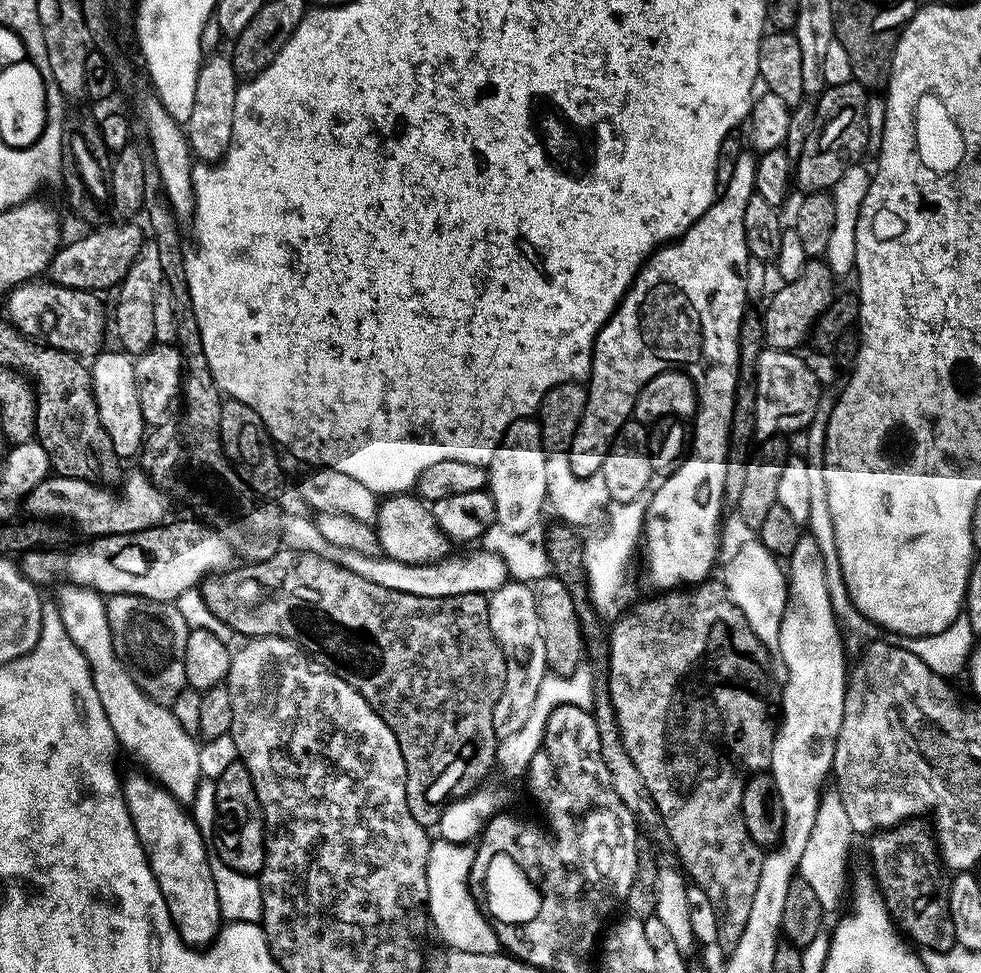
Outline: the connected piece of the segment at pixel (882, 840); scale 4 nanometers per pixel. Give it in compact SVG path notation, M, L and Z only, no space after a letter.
M919 819L905 820L902 824L896 824L893 828L881 828L879 832L871 833L872 840L872 869L871 875L876 881L876 887L880 889L886 910L892 915L896 927L913 945L921 944L921 949L929 952L948 952L957 947L954 926L948 909L949 877L946 868L937 851L937 843L934 841L934 832L931 827L920 824Z

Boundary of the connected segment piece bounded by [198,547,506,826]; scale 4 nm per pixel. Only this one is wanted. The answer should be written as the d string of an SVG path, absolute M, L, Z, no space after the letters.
M281 547L279 552L276 552L271 556L269 560L257 560L255 562L246 562L239 566L233 567L227 572L219 574L213 574L203 581L199 585L198 592L202 597L205 609L215 614L224 624L228 625L229 629L233 633L239 634L241 637L247 638L249 636L277 636L278 638L286 638L291 640L293 644L299 644L309 656L315 658L324 667L328 668L338 678L342 678L350 686L354 686L354 690L358 690L362 694L362 698L366 698L368 705L374 709L382 718L382 722L386 722L386 726L390 726L390 730L394 734L394 738L398 738L398 746L402 750L402 758L406 762L406 802L410 806L410 814L417 820L418 823L425 826L439 825L442 814L449 806L453 804L455 800L460 800L463 796L468 796L471 792L475 792L477 788L481 787L485 783L484 780L492 772L492 767L497 767L496 760L496 745L498 743L498 737L494 730L494 706L498 706L498 698L502 694L502 686L504 685L504 679L506 678L506 662L504 661L504 655L500 649L500 643L494 638L494 630L490 630L490 618L488 617L488 596L482 592L471 592L470 594L458 594L457 596L443 596L442 598L422 598L418 594L402 594L402 590L390 590L386 586L378 586L378 582L368 582L366 578L362 578L358 574L354 574L350 570L346 570L340 564L335 564L333 560L327 560L322 558L318 554L310 554L309 552L299 552L293 548Z

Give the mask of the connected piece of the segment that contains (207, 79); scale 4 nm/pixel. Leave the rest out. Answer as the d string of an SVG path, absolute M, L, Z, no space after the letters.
M227 55L212 56L201 63L194 86L194 110L186 125L188 146L193 157L200 162L219 162L224 159L234 134L234 98L238 77L231 59Z

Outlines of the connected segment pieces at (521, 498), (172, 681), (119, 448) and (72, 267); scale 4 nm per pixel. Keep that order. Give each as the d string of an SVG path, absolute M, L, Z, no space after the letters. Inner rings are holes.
M536 418L515 422L504 431L504 438L496 448L488 470L487 492L492 496L496 511L496 524L506 532L525 532L541 523L540 511L545 511L546 462L549 453L540 441L542 430Z
M118 594L107 597L104 609L112 631L112 649L123 662L124 669L151 700L171 706L174 698L188 687L186 638L190 629L179 607L167 600Z
M102 351L91 361L92 393L98 406L98 418L102 418L102 426L106 434L110 434L110 442L117 456L127 458L141 451L145 443L144 415L142 406L138 406L138 390L134 382L134 360L125 351ZM141 443L141 444L140 444Z
M120 222L124 224L104 224L93 227L93 232L80 236L77 240L65 243L54 254L47 275L50 280L64 287L101 290L115 289L126 278L130 266L138 258L140 248L146 241L146 232L136 222Z

